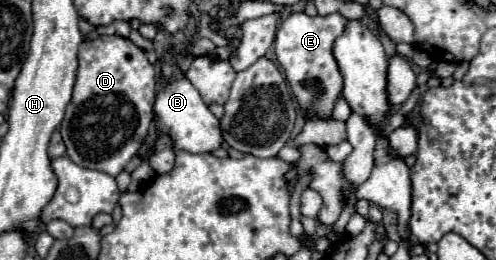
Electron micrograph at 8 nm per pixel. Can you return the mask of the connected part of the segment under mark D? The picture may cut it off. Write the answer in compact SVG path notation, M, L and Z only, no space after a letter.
M97 37L83 41L79 47L79 73L73 87L73 99L59 125L59 133L67 147L67 157L87 169L105 171L117 177L129 159L139 153L151 121L155 101L155 67L147 61L145 51L125 37Z

